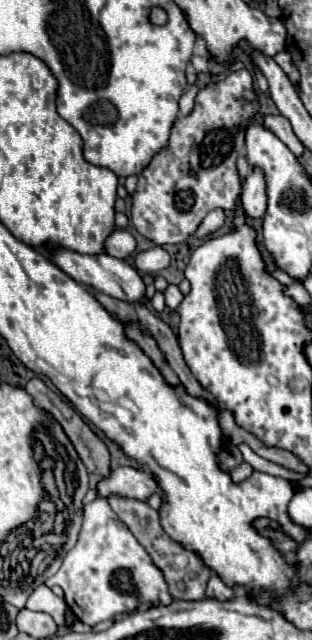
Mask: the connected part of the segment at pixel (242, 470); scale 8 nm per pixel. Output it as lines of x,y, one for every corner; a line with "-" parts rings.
243,462
236,469
231,471
230,475
234,483
241,483
246,478
248,478
252,474
252,472
253,472
253,468
246,462

